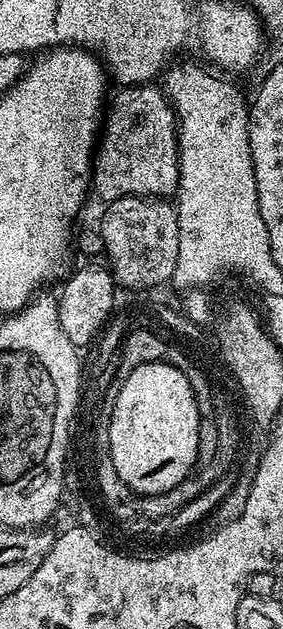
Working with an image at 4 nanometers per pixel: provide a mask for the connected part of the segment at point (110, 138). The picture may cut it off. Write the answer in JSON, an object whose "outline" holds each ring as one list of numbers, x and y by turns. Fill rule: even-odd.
{"outline":[[158,84,125,85,116,88,115,98,110,98,101,129,101,140,93,157,91,184,93,193,103,203,116,201,118,197,162,197,171,199,179,191,179,130,175,107]]}

